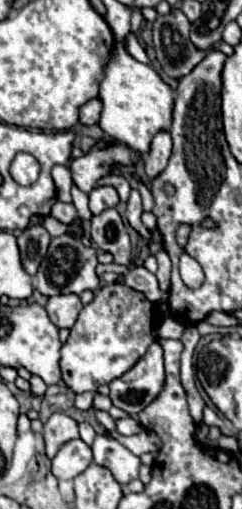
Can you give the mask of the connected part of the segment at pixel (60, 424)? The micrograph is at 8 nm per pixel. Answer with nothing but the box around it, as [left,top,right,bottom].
[42,412,80,458]

